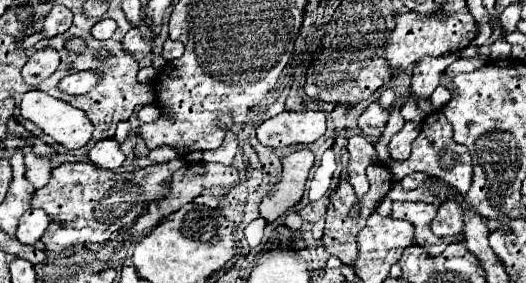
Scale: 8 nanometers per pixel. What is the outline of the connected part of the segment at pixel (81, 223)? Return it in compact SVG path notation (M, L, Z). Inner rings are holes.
M175 158L165 164L141 168L137 172L119 170L117 174L117 170L105 172L89 162L61 164L53 170L49 184L35 192L35 198L31 202L33 208L45 210L51 220L41 242L51 252L63 252L75 244L85 242L107 242L113 232L131 228L135 218L143 214L147 202L153 202L153 198L163 198L163 194L167 194L167 182L171 180L171 174L181 166L183 160Z

